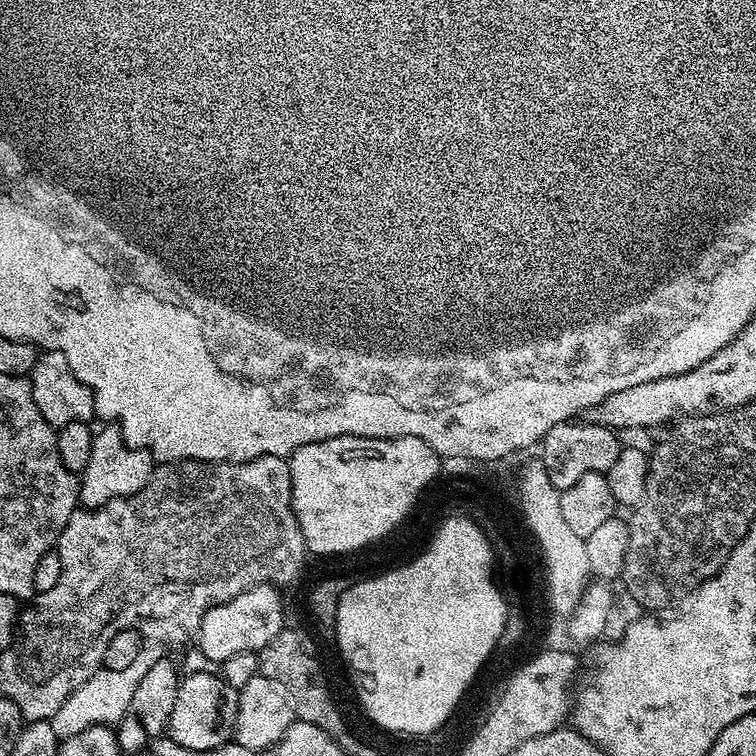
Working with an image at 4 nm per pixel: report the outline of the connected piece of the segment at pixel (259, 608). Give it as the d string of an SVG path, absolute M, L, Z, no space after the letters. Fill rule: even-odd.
M259 584L211 608L200 620L198 647L200 647L203 654L214 661L222 662L234 654L242 654L243 652L259 653L260 649L266 647L279 632L285 631L284 604L280 601L280 592L279 587L271 584Z

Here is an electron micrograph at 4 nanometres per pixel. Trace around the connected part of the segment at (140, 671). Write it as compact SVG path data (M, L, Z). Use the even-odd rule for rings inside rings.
M145 646L142 654L138 654L137 660L131 666L126 666L122 670L101 667L90 679L84 680L82 686L78 686L78 690L74 690L74 694L70 694L66 702L62 702L62 710L58 710L58 714L52 716L54 734L63 738L78 734L95 724L119 725L120 719L126 714L126 706L130 706L130 698L134 698L138 682L142 682L150 666L154 666L154 662L158 662L161 658L162 652L159 647Z

